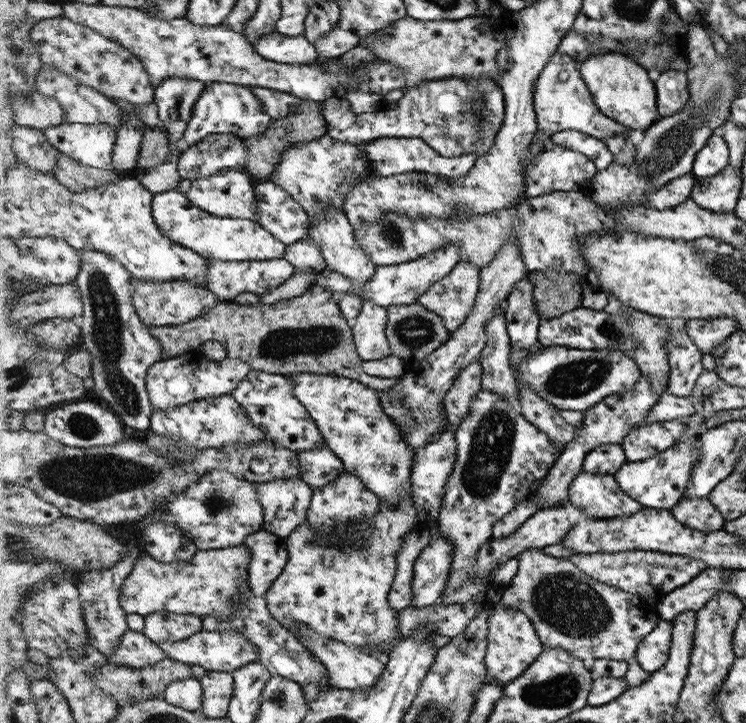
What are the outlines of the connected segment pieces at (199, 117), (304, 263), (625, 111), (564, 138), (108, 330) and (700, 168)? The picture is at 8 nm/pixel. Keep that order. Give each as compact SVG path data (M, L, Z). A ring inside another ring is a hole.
M229 82L208 83L202 97L196 103L194 117L189 122L184 139L190 148L200 145L212 134L236 134L241 139L251 138L263 134L272 123L264 104L252 87L232 84Z
M305 237L302 241L298 241L287 246L284 252L284 258L290 262L296 270L313 269L316 274L325 272L327 265L320 252L320 246L316 246L312 240Z
M596 53L579 65L582 78L592 94L596 106L608 118L612 118L630 130L646 131L654 125L656 118L656 88L648 78L648 72L636 64L636 59L618 53Z
M574 130L558 132L551 138L551 145L560 145L581 152L595 162L597 170L605 170L613 161L610 150L607 150L605 142L592 138Z
M79 250L82 253L83 270L77 282L85 302L83 322L83 346L92 353L92 375L95 380L93 395L100 396L112 407L115 414L134 430L149 430L152 428L152 414L156 411L147 378L152 366L164 360L164 346L152 334L150 325L143 321L135 305L135 278L123 263L117 262L114 256L98 250Z
M713 135L697 155L693 174L697 177L716 177L730 165L730 147L722 136Z

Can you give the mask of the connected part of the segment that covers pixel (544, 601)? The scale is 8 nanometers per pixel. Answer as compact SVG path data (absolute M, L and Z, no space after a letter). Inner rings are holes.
M542 548L526 549L517 558L519 572L510 587L504 589L500 600L504 609L523 611L523 614L534 624L545 649L563 648L581 660L608 659L628 661L637 656L640 644L644 642L660 622L658 610L650 606L646 599L604 584L582 571L564 557L556 558L544 553Z

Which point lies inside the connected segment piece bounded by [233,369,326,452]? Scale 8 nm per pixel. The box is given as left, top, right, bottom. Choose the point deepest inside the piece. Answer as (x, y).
(268, 401)

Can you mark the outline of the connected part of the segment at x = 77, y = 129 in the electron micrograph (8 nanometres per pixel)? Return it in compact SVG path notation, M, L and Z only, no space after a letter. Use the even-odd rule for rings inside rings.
M66 123L45 130L48 139L62 153L85 166L114 170L119 130L108 124Z

